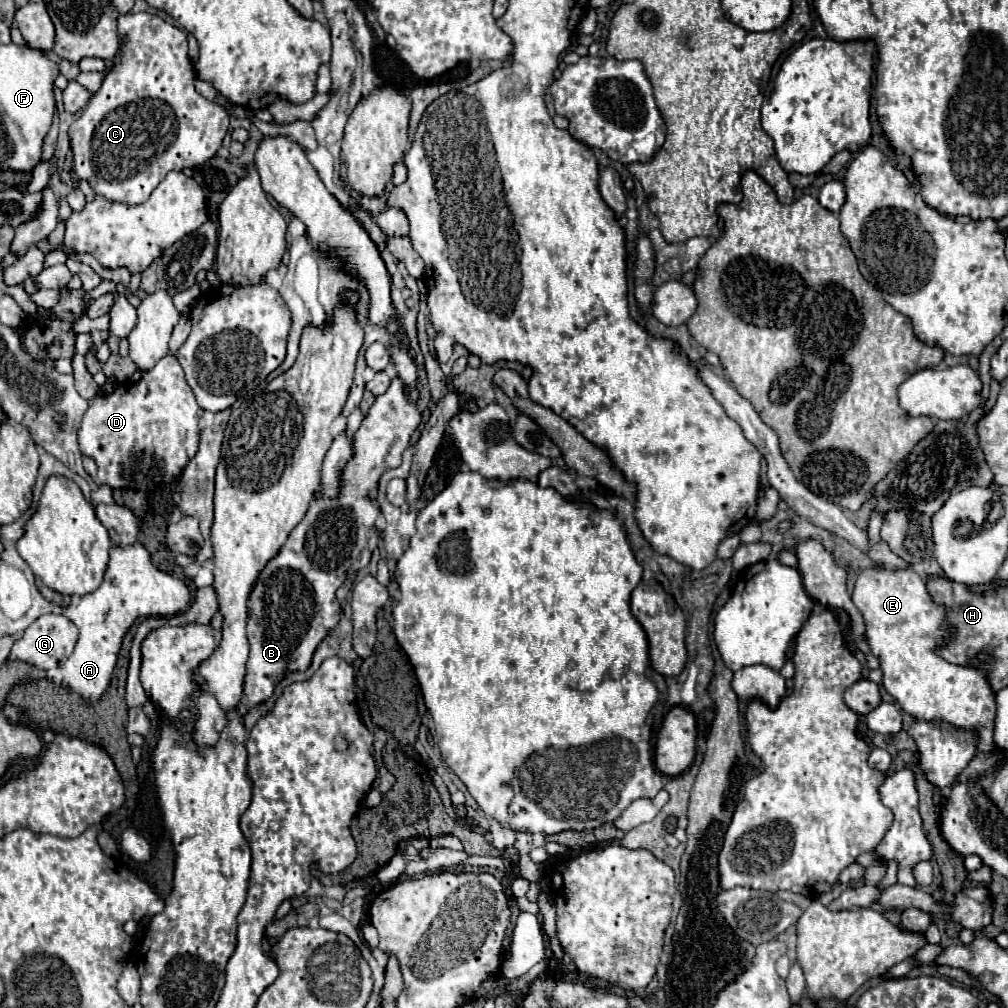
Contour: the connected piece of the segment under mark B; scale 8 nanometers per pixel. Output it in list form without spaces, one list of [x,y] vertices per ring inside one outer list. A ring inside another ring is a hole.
[[[394,378],[390,388],[384,394],[376,396],[374,404],[370,406],[368,416],[362,420],[362,426],[358,428],[358,432],[354,436],[354,456],[348,462],[346,470],[342,472],[342,494],[338,498],[316,498],[310,504],[304,520],[288,536],[280,554],[274,560],[270,560],[268,566],[262,570],[262,574],[252,590],[250,606],[248,606],[248,610],[250,610],[250,614],[248,614],[250,660],[248,660],[248,674],[246,674],[242,702],[238,706],[242,716],[246,716],[252,706],[266,700],[272,694],[278,680],[286,672],[306,670],[310,666],[310,658],[312,658],[318,642],[322,642],[322,638],[326,636],[326,630],[330,630],[330,626],[338,624],[340,604],[336,600],[336,590],[340,588],[340,584],[346,580],[346,576],[350,572],[358,572],[370,562],[372,550],[378,546],[374,522],[380,514],[380,508],[368,500],[368,494],[378,484],[378,478],[384,474],[384,470],[400,466],[402,452],[404,452],[404,448],[408,448],[410,436],[418,428],[420,420],[422,420],[420,412],[406,396],[402,380]]]

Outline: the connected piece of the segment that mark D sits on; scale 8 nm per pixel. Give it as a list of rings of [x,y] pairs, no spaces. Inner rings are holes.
[[[168,354],[158,362],[152,370],[138,370],[138,374],[130,380],[130,384],[118,386],[108,396],[96,396],[82,418],[82,428],[78,432],[80,450],[86,458],[94,462],[84,462],[86,472],[100,486],[106,484],[112,490],[140,490],[154,492],[162,484],[172,484],[186,464],[194,458],[200,444],[200,428],[198,420],[202,416],[202,408],[198,406],[178,360]]]

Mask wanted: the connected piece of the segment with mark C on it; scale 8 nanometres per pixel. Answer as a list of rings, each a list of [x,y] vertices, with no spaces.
[[[124,14],[118,18],[120,38],[126,38],[120,64],[106,74],[102,88],[90,98],[82,116],[70,126],[70,146],[74,150],[74,176],[86,180],[96,194],[122,202],[142,204],[170,170],[184,170],[208,162],[228,132],[228,112],[224,106],[208,102],[194,88],[194,70],[188,58],[186,32],[156,14]]]

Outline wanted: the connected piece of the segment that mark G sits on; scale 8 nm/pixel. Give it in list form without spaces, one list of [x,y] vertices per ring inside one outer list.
[[[40,616],[12,646],[8,660],[20,660],[38,670],[62,664],[74,650],[78,630],[66,616]]]

